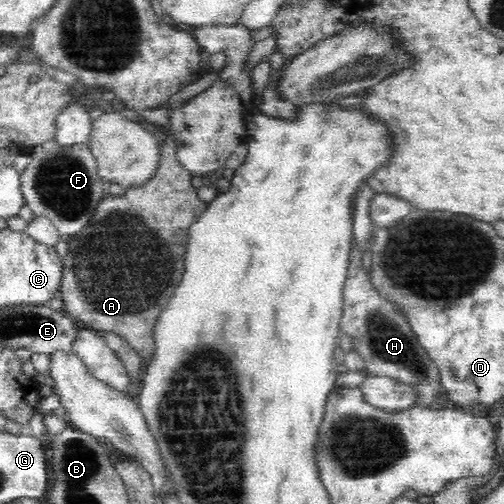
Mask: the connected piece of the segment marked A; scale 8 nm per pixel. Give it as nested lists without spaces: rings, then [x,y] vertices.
[[[134,117],[134,119],[136,122],[140,123],[146,131],[154,136],[158,136],[158,139],[160,139],[162,148],[160,166],[154,173],[154,176],[144,186],[127,188],[122,195],[105,196],[105,198],[100,201],[100,204],[98,204],[97,211],[95,212],[92,223],[89,224],[88,228],[83,228],[82,233],[67,240],[69,249],[65,256],[65,260],[63,261],[63,277],[58,296],[62,297],[62,300],[64,301],[64,312],[70,314],[74,320],[82,320],[82,322],[85,322],[87,328],[92,328],[97,332],[102,330],[119,334],[119,336],[121,336],[138,353],[138,355],[143,359],[150,360],[155,352],[154,327],[157,318],[166,306],[168,306],[168,303],[170,302],[174,291],[178,288],[178,284],[180,284],[185,271],[185,254],[189,239],[189,228],[198,220],[198,217],[206,210],[209,203],[200,200],[200,197],[197,195],[197,189],[190,183],[190,180],[192,180],[190,172],[178,162],[175,147],[176,144],[173,142],[173,137],[169,131],[169,127],[159,127],[156,126],[156,124],[150,124],[150,122],[146,122],[140,117]]]

